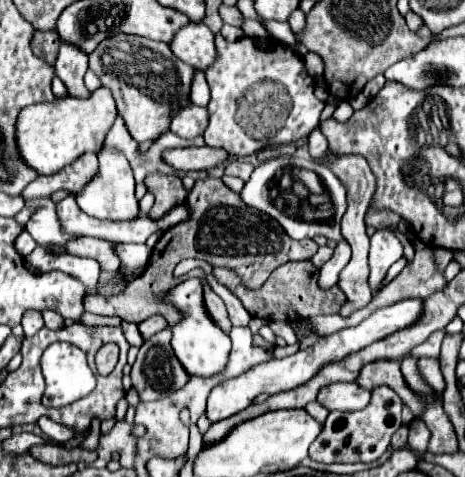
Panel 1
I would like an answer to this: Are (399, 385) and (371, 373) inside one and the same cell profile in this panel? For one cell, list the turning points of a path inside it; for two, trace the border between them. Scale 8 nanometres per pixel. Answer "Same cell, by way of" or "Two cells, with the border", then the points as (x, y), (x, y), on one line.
Same cell, by way of (385, 379)

